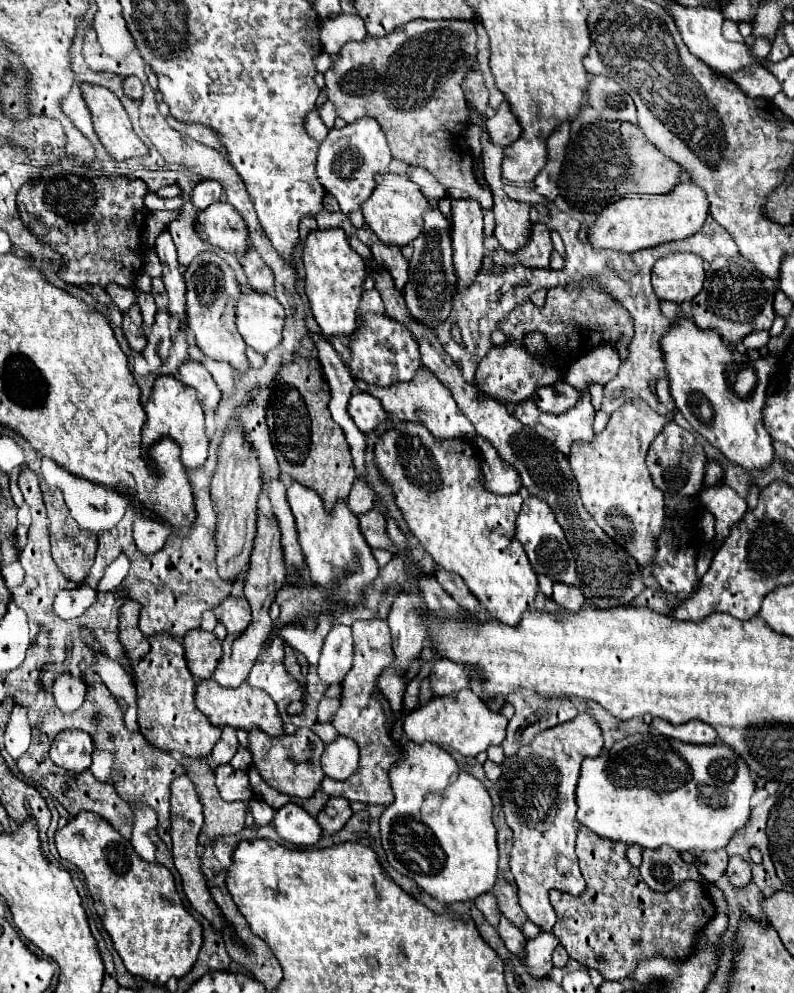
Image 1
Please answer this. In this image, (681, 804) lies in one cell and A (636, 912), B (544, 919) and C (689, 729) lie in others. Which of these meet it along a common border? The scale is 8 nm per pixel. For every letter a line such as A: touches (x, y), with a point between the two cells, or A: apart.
A: touches (603, 836)
B: touches (577, 782)
C: touches (682, 740)

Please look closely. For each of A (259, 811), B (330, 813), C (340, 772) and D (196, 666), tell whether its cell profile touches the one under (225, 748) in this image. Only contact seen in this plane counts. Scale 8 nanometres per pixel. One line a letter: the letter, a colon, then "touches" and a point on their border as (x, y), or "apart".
A: apart
B: apart
C: apart
D: apart

